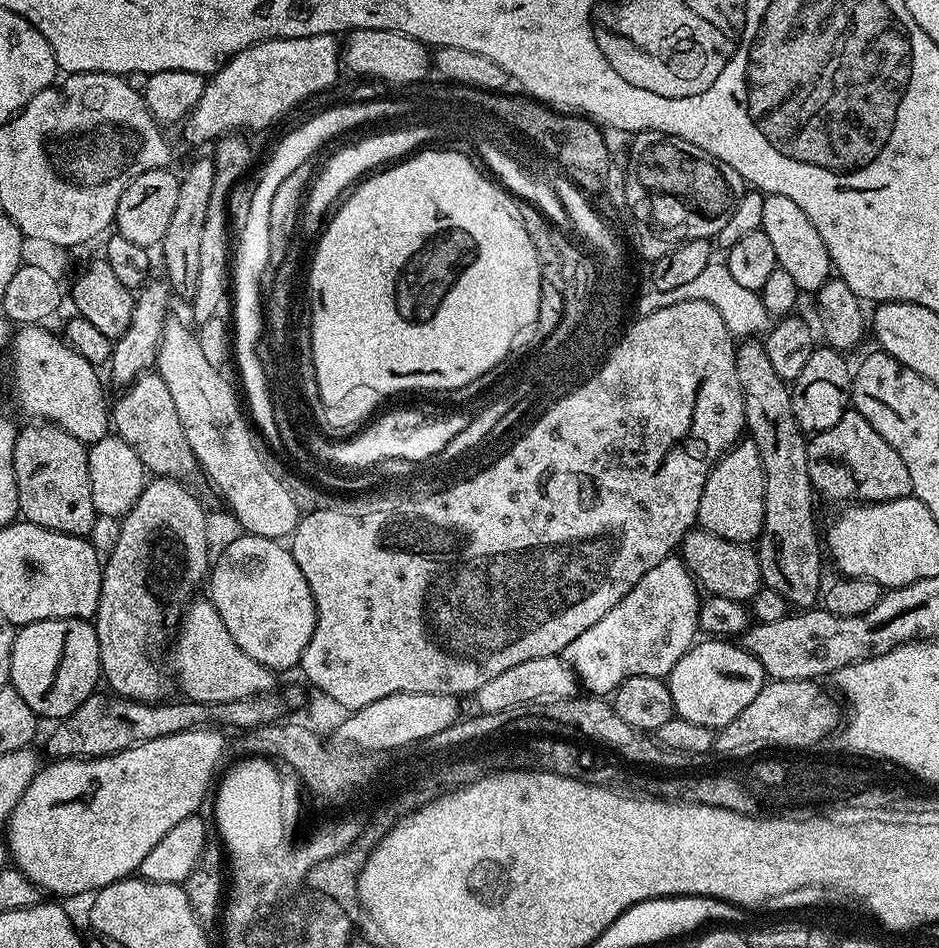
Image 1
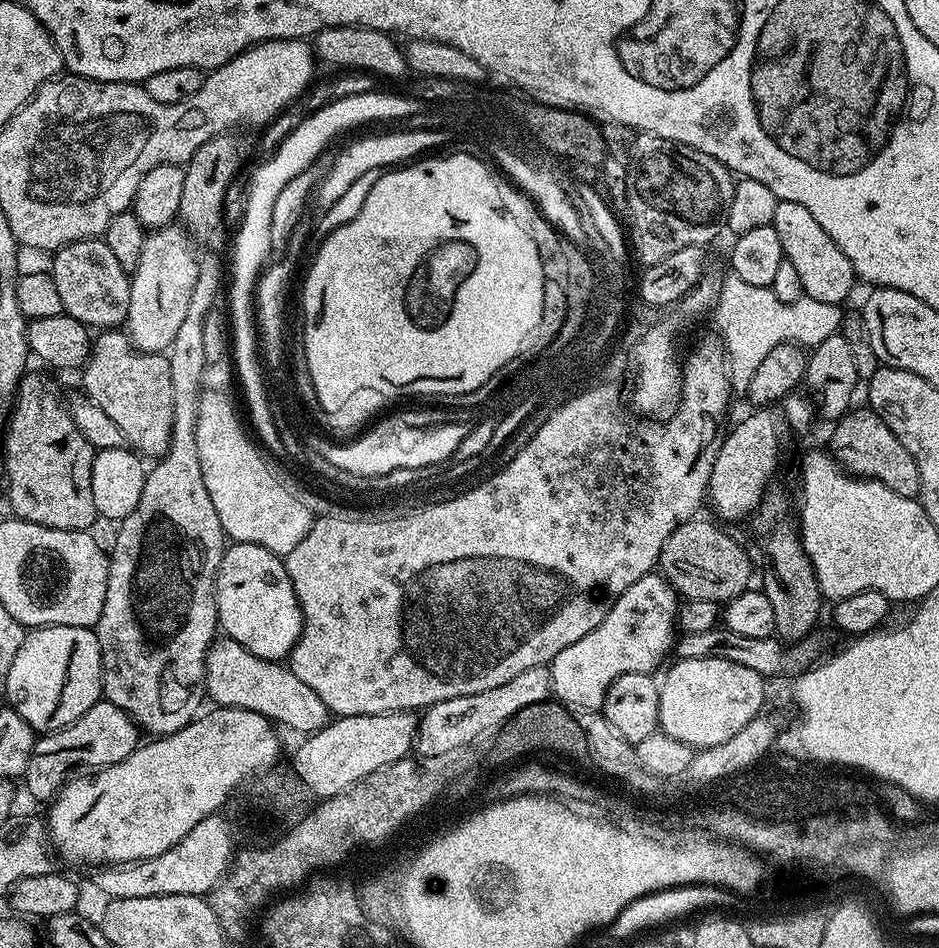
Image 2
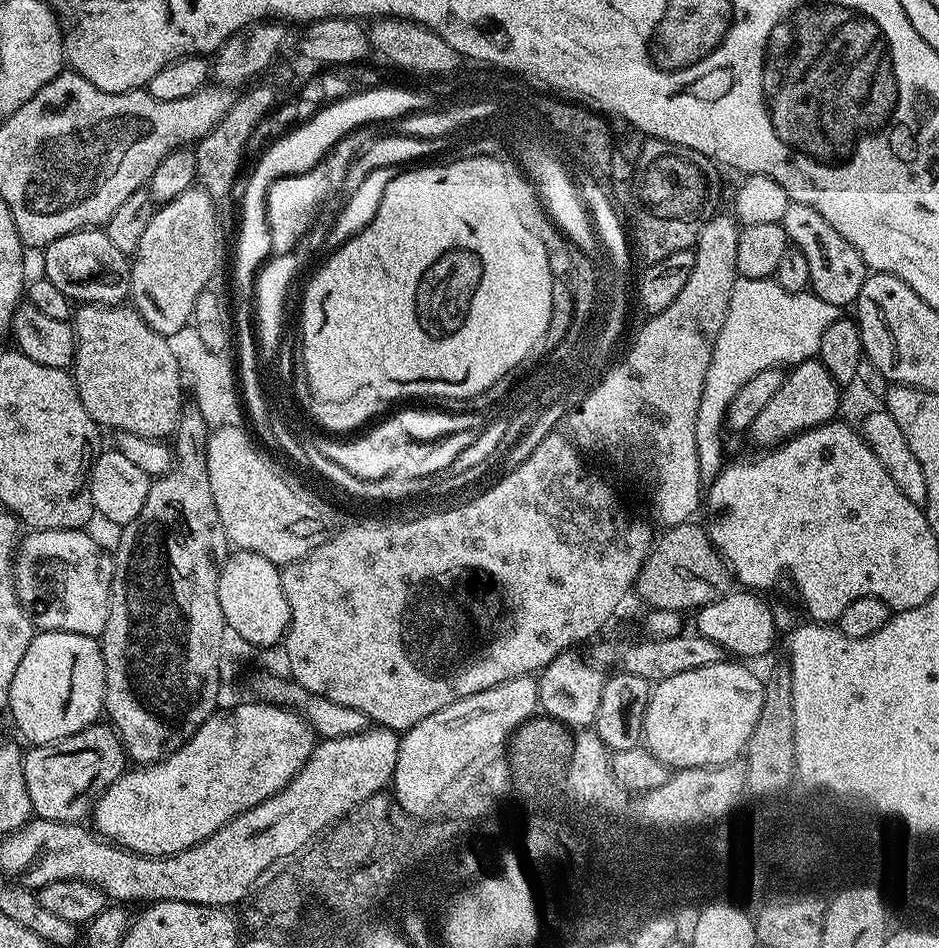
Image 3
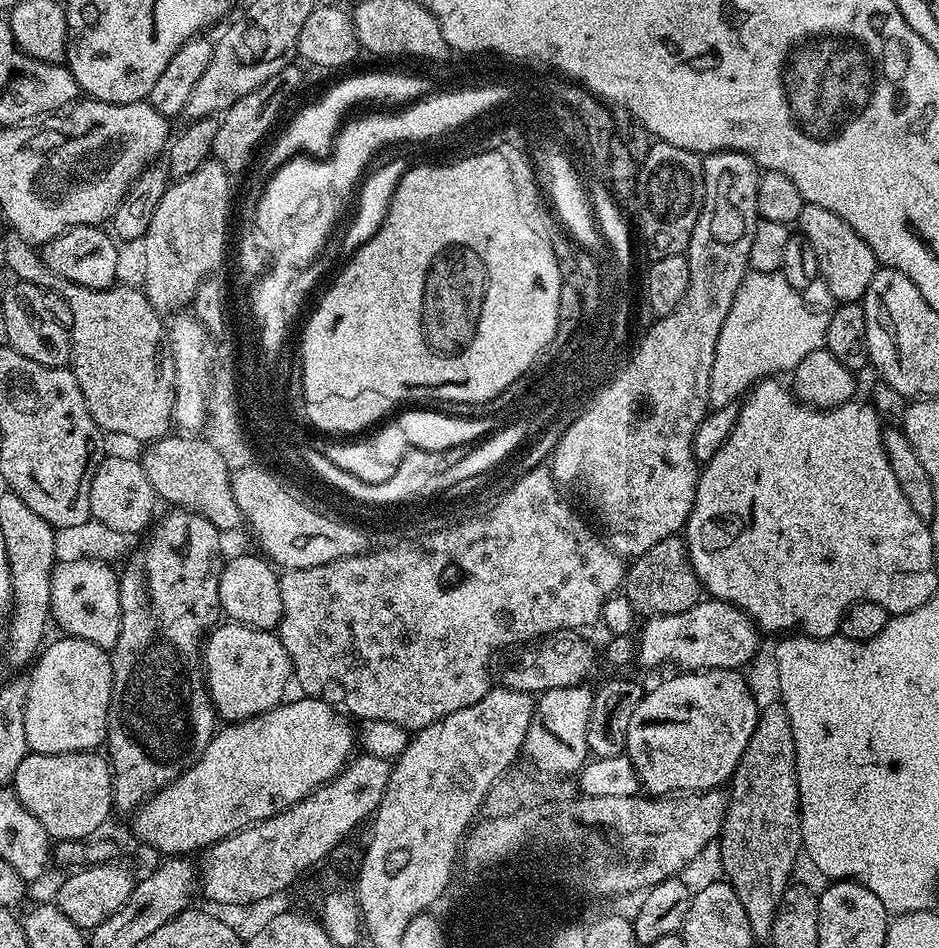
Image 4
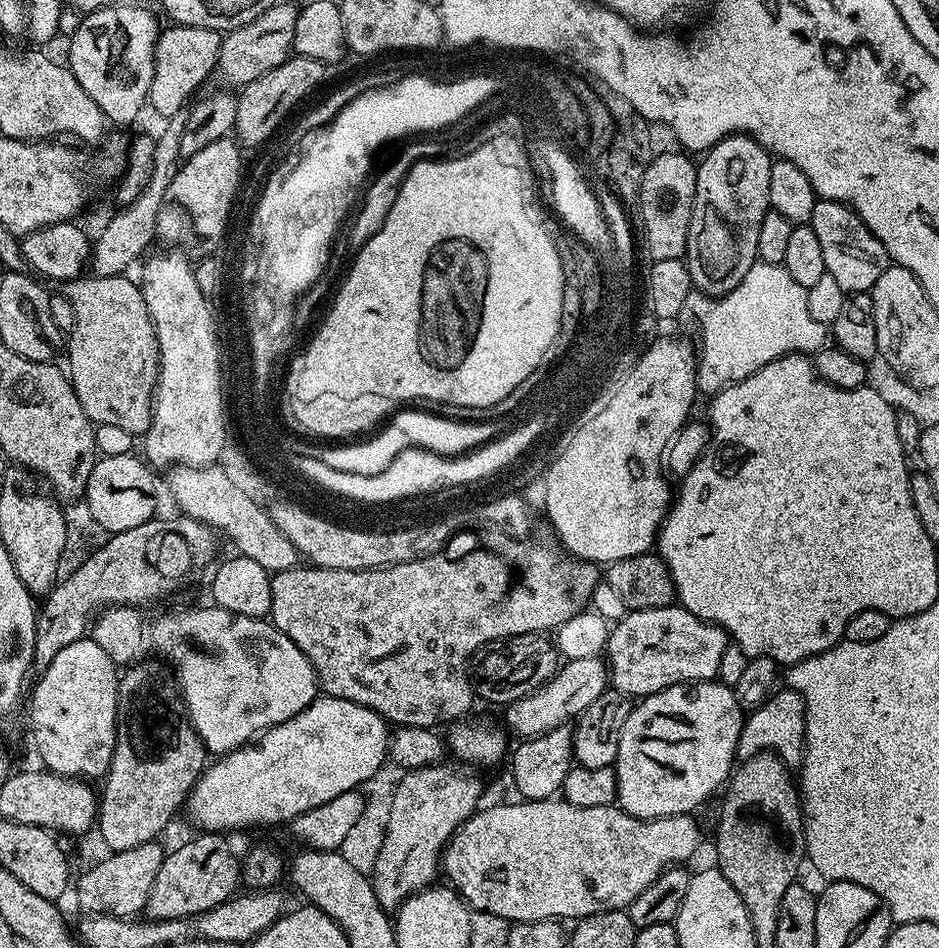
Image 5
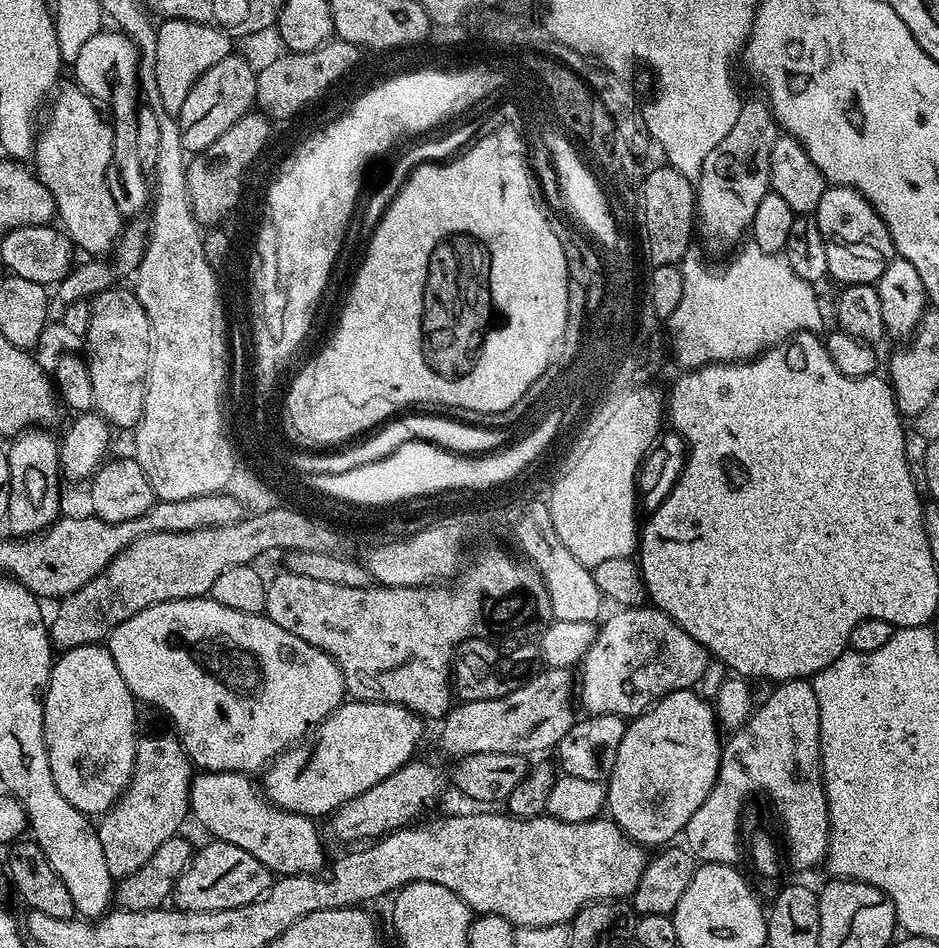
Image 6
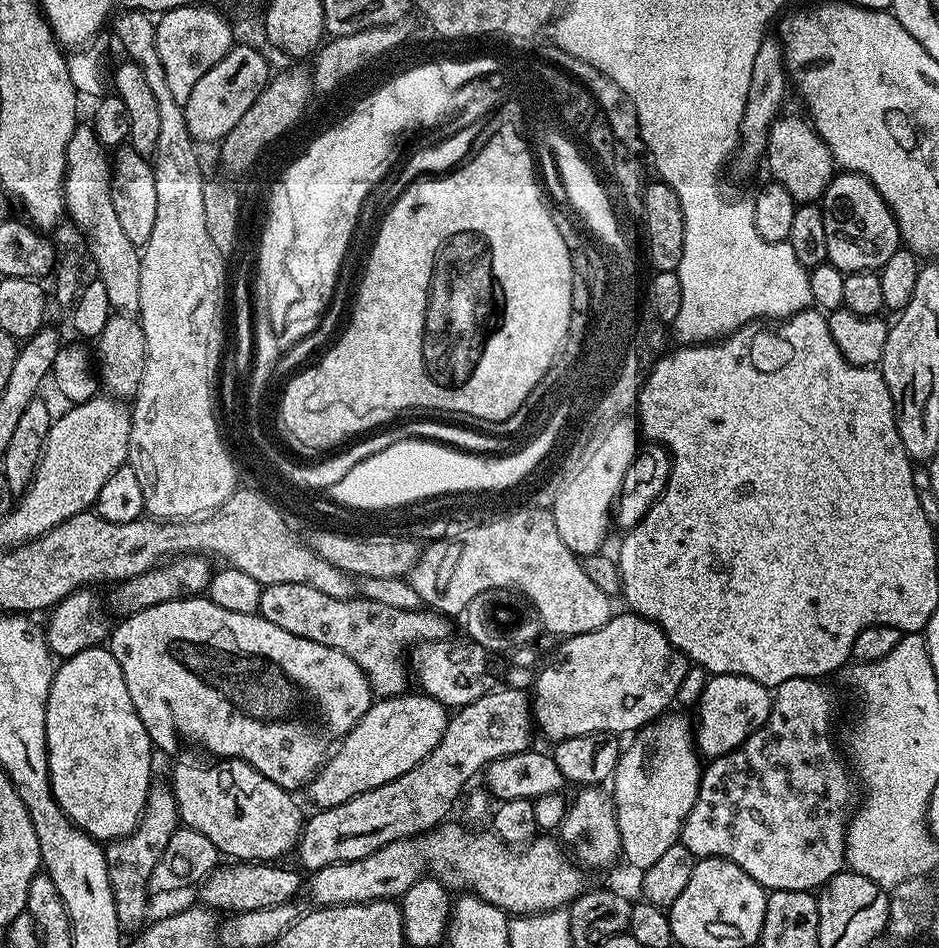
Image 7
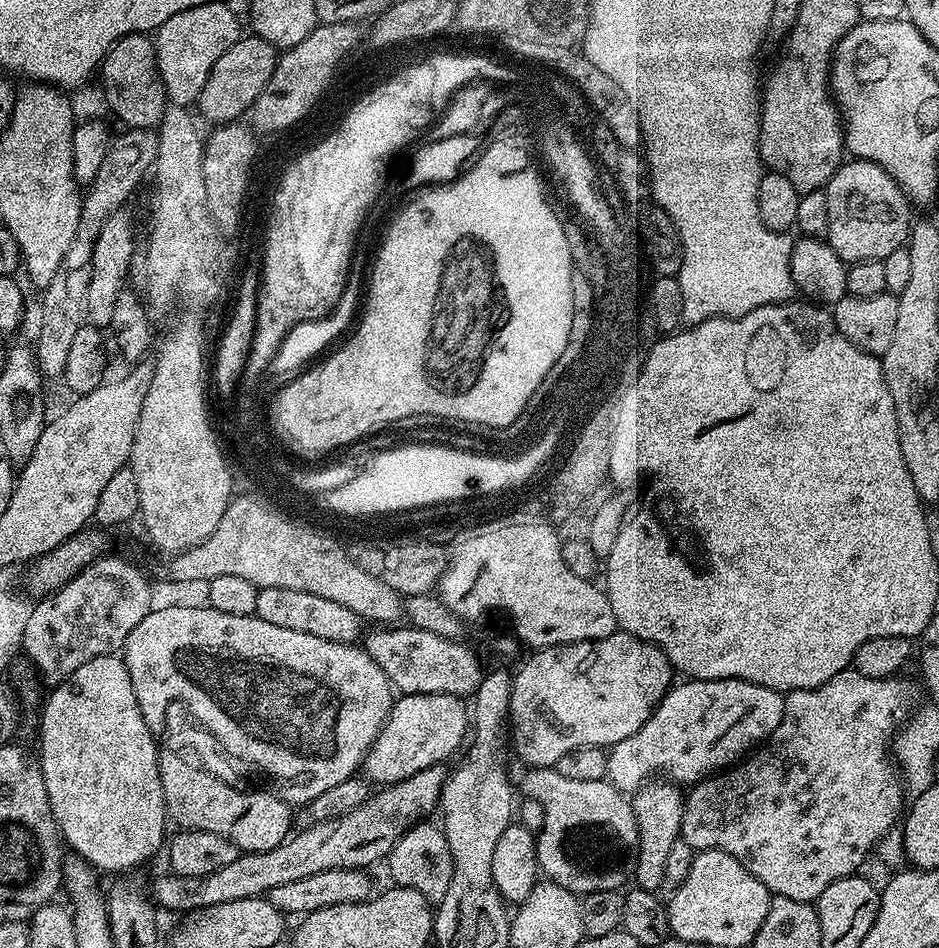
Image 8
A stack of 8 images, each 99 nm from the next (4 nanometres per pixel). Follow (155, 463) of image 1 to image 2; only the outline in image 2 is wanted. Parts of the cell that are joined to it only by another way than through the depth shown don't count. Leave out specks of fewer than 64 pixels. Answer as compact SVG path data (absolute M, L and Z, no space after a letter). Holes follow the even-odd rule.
M104 330L91 341L88 361L84 363L83 395L105 412L122 430L125 441L141 457L159 458L168 451L174 422L174 390L170 386L170 366L167 355L158 352L139 352L127 335L120 330Z

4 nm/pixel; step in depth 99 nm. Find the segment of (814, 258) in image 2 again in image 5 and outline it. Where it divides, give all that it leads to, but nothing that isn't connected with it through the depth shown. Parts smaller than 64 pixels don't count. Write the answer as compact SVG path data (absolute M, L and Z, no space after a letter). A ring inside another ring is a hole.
M817 199L810 227L822 245L822 262L824 271L838 286L842 286L845 294L858 292L871 293L874 282L882 278L882 274L890 267L888 251L878 238L858 218L846 204L839 204L836 200Z

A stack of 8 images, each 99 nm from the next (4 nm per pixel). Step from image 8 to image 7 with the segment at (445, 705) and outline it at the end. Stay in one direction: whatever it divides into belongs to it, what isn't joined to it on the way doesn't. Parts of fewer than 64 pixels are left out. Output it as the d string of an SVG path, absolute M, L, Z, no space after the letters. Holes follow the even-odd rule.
M412 695L377 699L339 741L338 747L325 760L324 767L312 777L306 788L317 809L345 804L358 794L366 794L366 790L394 782L394 778L414 770L414 766L426 759L438 742L442 742L442 734L450 719L449 709L429 696Z

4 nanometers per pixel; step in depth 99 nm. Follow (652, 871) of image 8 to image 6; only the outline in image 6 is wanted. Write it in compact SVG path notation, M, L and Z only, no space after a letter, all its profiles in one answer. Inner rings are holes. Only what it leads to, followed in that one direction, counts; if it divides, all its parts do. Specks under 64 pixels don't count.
M691 688L671 692L625 727L614 770L606 781L606 812L641 846L664 846L675 841L672 839L683 833L716 781L722 751L721 729L715 707L698 693Z

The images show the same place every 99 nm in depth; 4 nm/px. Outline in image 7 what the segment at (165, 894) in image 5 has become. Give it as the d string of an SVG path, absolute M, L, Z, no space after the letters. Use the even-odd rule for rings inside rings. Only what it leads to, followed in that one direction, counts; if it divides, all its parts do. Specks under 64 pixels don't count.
M228 862L217 866L199 885L199 903L205 908L226 912L224 914L235 914L295 901L296 895L299 892L301 895L302 892L301 873L295 867L279 868L280 866L276 862Z

